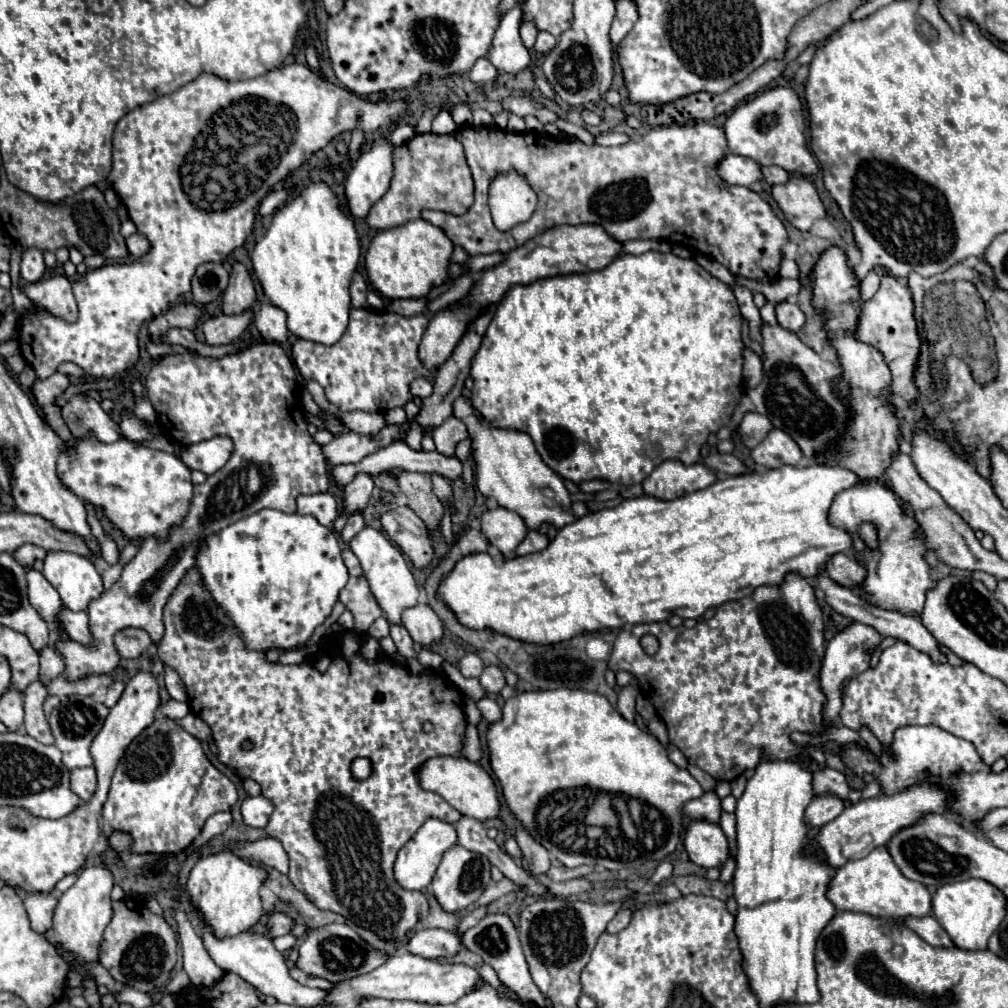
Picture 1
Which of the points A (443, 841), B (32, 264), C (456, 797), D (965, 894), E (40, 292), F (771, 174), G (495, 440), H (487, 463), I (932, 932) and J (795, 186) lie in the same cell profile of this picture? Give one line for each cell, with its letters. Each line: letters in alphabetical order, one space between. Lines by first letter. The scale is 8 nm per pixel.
A
B
C
D
E
F
G H
I
J

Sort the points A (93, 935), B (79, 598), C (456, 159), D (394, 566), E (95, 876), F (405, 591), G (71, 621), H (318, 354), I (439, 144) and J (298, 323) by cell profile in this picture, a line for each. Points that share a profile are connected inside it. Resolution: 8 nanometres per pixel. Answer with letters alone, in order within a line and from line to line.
A E
B
C I
D F
G
H
J

